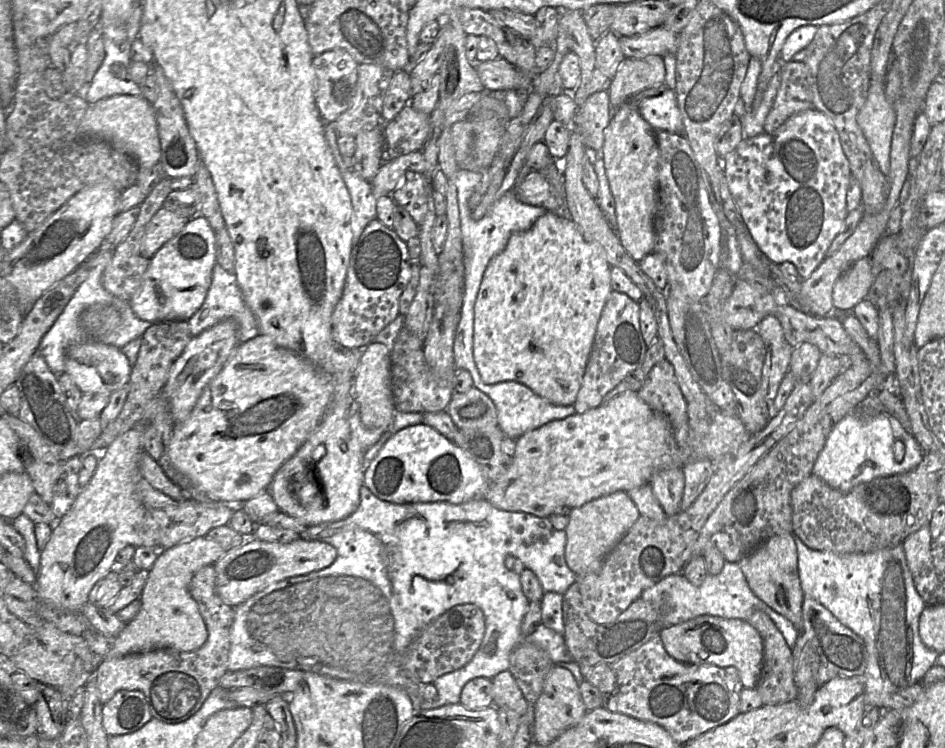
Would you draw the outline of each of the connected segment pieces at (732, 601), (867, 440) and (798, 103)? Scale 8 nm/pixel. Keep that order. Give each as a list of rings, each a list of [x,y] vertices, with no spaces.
[[[725,561],[721,572],[717,575],[707,574],[700,586],[691,584],[682,573],[667,576],[654,586],[645,589],[641,593],[641,598],[652,604],[660,613],[662,629],[705,615],[746,621],[753,612],[762,611],[774,622],[790,649],[793,648],[798,637],[797,629],[787,618],[755,596],[737,562]]]
[[[858,405],[837,422],[829,433],[823,449],[814,463],[812,474],[822,479],[833,489],[849,492],[856,485],[870,482],[875,478],[902,474],[915,469],[924,457],[912,433],[905,428],[905,454],[901,462],[894,459],[892,428],[885,414],[867,414]]]
[[[803,61],[780,63],[781,83],[765,119],[764,132],[773,133],[793,115],[814,108],[809,74]]]

